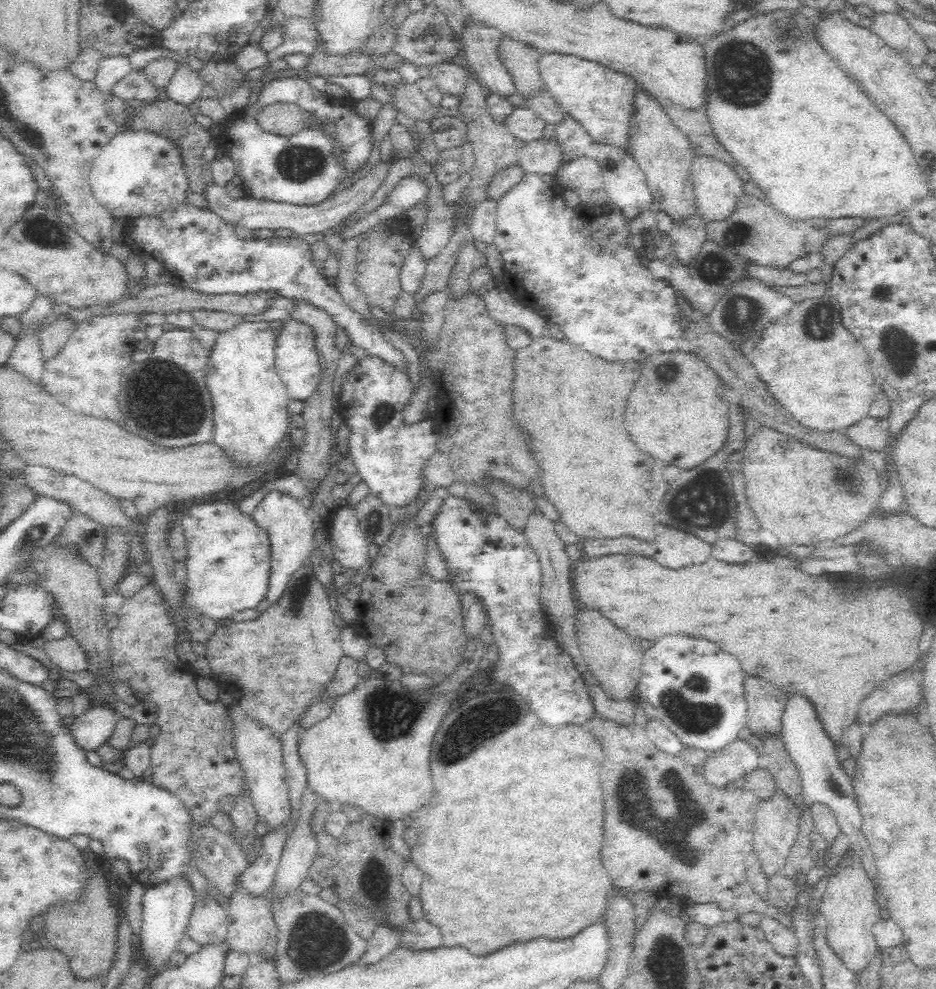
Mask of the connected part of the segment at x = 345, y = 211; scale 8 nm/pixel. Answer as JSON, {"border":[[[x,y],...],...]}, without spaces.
{"border":[[[392,149],[388,152],[388,156],[382,156],[376,162],[370,166],[368,172],[359,175],[354,179],[354,184],[350,184],[347,188],[340,190],[336,196],[326,199],[326,201],[320,202],[319,204],[312,205],[296,205],[289,204],[288,202],[274,202],[274,201],[262,201],[255,200],[254,198],[245,195],[240,200],[233,200],[226,192],[225,187],[215,184],[208,188],[206,194],[206,200],[209,202],[210,209],[214,214],[221,216],[225,223],[230,226],[240,225],[246,229],[260,230],[276,228],[286,228],[292,232],[295,236],[306,236],[306,235],[321,235],[326,233],[328,230],[334,230],[349,216],[356,213],[362,206],[368,204],[374,194],[380,190],[380,186],[384,184],[384,180],[388,178],[390,166],[394,166],[396,162],[404,160],[402,152],[400,150]]]}

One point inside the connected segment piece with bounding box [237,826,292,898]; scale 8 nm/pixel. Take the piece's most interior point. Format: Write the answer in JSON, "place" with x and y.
{"place":[254,880]}

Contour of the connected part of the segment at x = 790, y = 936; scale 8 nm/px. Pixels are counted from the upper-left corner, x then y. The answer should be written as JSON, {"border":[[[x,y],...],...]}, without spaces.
{"border":[[[761,914],[759,927],[770,939],[770,943],[781,956],[797,958],[800,952],[800,941],[792,928],[786,928],[769,914]]]}

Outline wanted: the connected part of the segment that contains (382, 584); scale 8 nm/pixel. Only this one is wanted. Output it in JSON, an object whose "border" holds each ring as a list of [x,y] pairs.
{"border":[[[412,517],[394,524],[390,537],[379,547],[372,560],[361,584],[363,595],[357,602],[357,610],[362,613],[362,621],[356,625],[355,631],[371,643],[384,647],[387,662],[400,666],[404,673],[450,674],[462,661],[463,646],[468,638],[462,615],[461,592],[454,590],[453,585],[434,582],[425,575],[422,529],[413,528],[411,522]]]}

